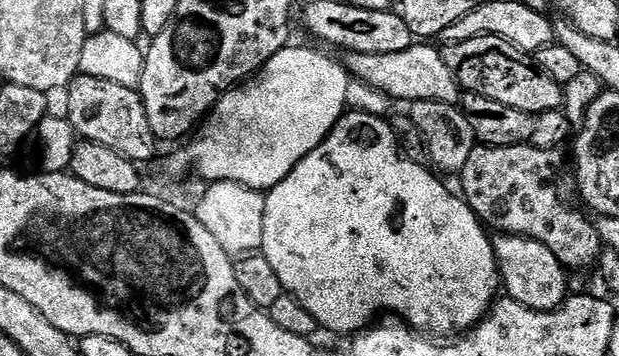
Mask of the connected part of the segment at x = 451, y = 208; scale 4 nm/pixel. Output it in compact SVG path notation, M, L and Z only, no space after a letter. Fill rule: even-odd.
M344 113L338 124L329 132L329 136L325 136L323 143L313 148L313 152L301 159L297 168L293 168L293 172L289 172L289 176L285 176L285 180L281 180L281 184L277 184L266 195L265 232L261 253L269 260L269 264L273 264L284 291L297 299L305 308L305 312L309 312L309 316L313 316L316 327L323 329L324 326L335 334L354 336L372 325L376 317L374 314L378 310L387 310L383 312L390 312L402 318L412 330L420 332L430 331L431 318L443 318L447 326L470 328L491 309L491 303L496 301L495 289L498 291L501 286L499 266L495 262L495 247L483 223L458 193L450 194L434 178L436 175L426 165L423 167L419 162L410 162L409 159L402 158L399 155L399 146L400 139L392 134L390 125L384 124L377 116Z

